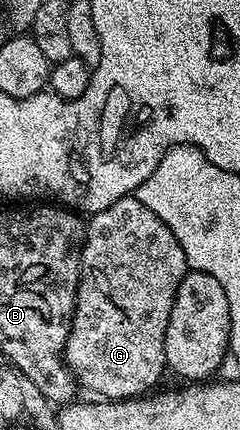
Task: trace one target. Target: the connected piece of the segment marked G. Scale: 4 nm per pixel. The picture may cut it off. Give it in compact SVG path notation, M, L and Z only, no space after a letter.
M137 198L117 200L111 208L93 213L85 229L84 248L80 303L74 311L71 336L64 351L65 366L78 384L98 395L95 397L106 400L141 397L155 389L162 372L167 371L166 327L178 285L188 271L186 255L162 220Z

